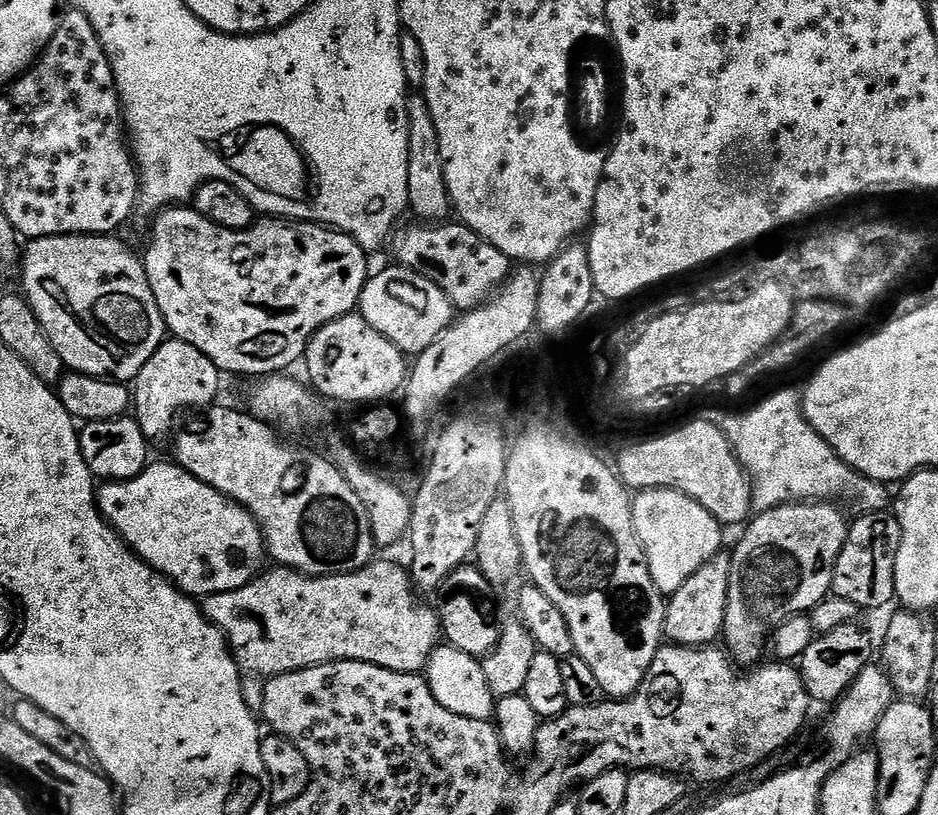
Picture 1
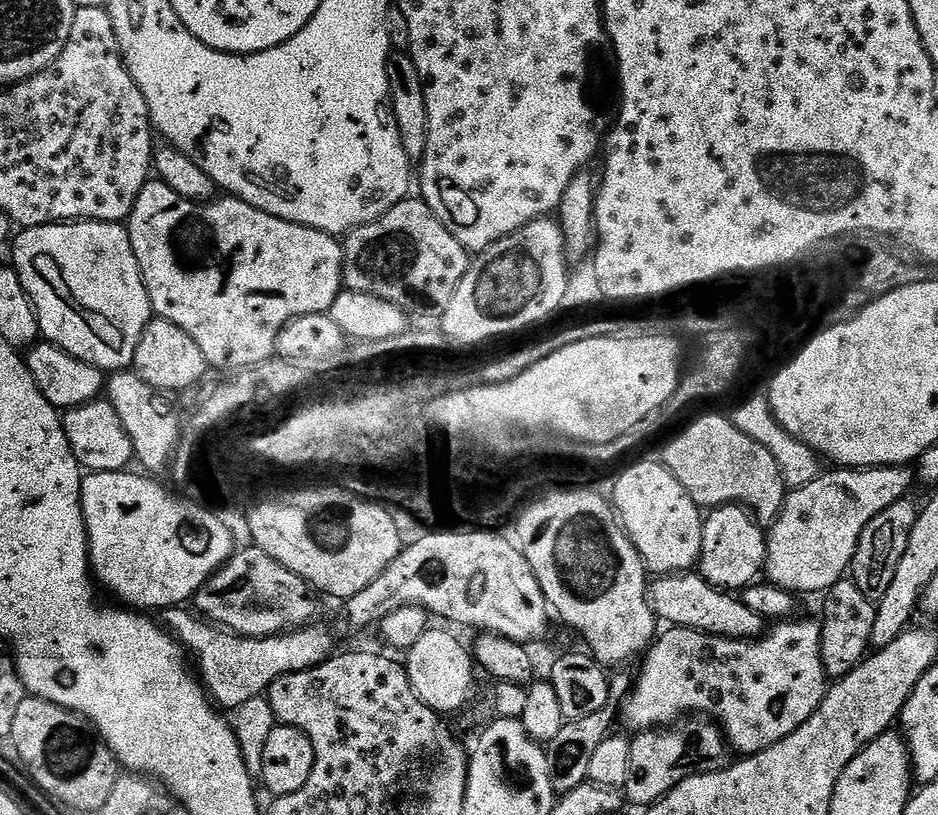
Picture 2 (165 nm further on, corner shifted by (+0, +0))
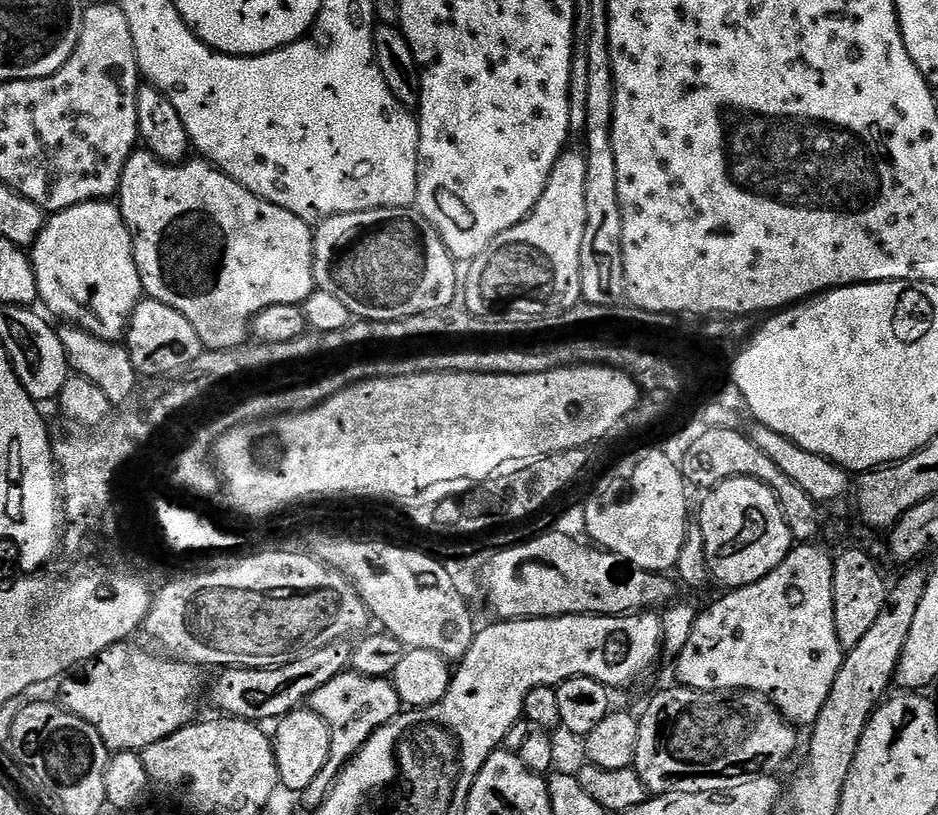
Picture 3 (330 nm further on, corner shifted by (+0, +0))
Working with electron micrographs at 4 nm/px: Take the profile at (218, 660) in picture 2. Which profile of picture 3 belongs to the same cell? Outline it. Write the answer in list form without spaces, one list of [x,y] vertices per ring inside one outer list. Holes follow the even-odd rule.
[[[132,642],[110,646],[89,660],[83,670],[59,681],[59,703],[67,712],[90,722],[90,726],[102,734],[109,753],[140,754],[144,748],[167,740],[180,728],[193,723],[198,716],[196,691],[200,688],[200,676],[196,673],[199,672],[197,665],[159,655],[151,656],[135,648]]]

